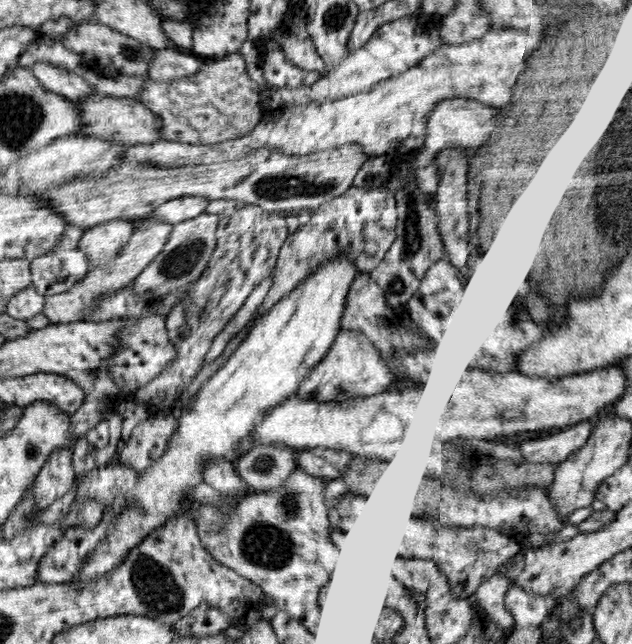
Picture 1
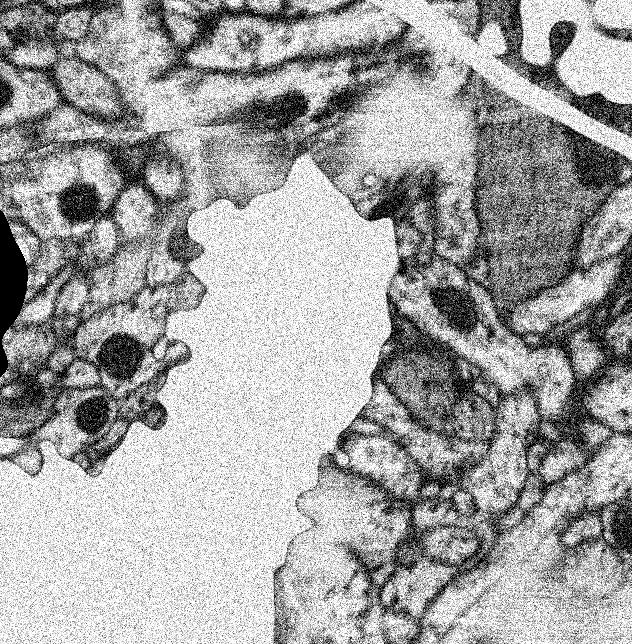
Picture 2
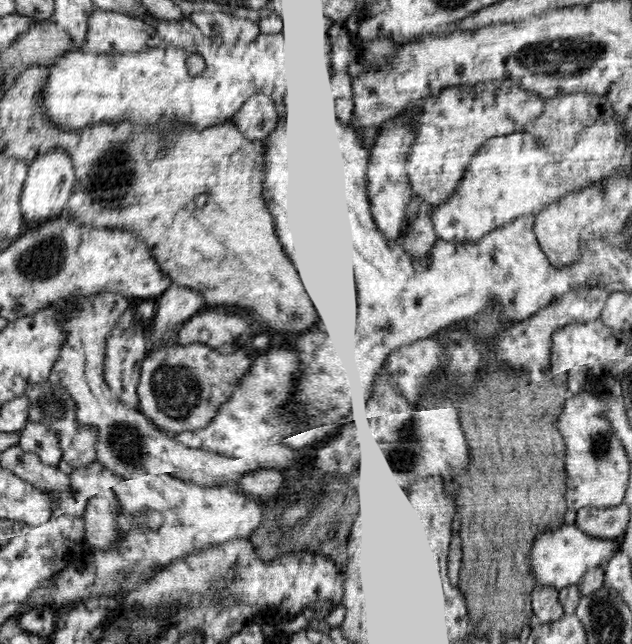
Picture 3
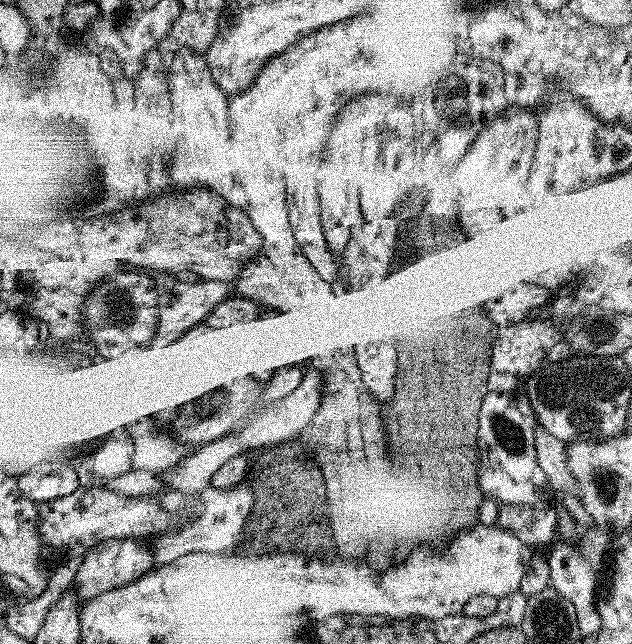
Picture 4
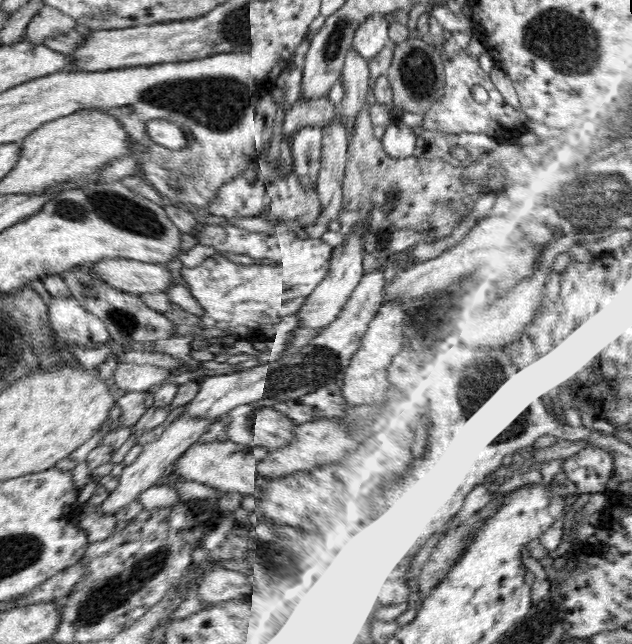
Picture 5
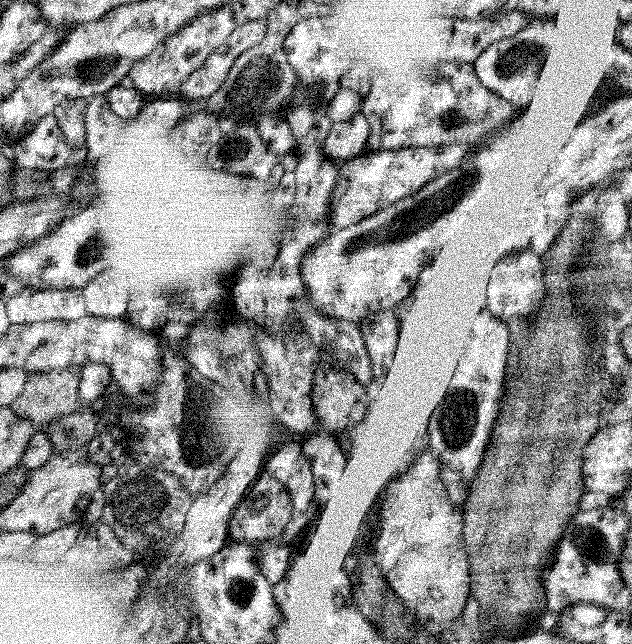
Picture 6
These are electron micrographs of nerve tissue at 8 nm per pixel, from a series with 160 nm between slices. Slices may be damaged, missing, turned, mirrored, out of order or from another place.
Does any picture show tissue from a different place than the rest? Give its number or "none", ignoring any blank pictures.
5

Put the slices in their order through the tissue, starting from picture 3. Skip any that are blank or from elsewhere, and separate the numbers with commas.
3, 4, 6, 2, 1

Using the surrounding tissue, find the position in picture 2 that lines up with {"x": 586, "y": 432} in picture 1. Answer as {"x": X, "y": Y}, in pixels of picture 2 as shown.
{"x": 520, "y": 350}

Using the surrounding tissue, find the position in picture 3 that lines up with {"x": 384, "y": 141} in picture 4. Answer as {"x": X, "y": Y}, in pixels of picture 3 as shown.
{"x": 500, "y": 173}

